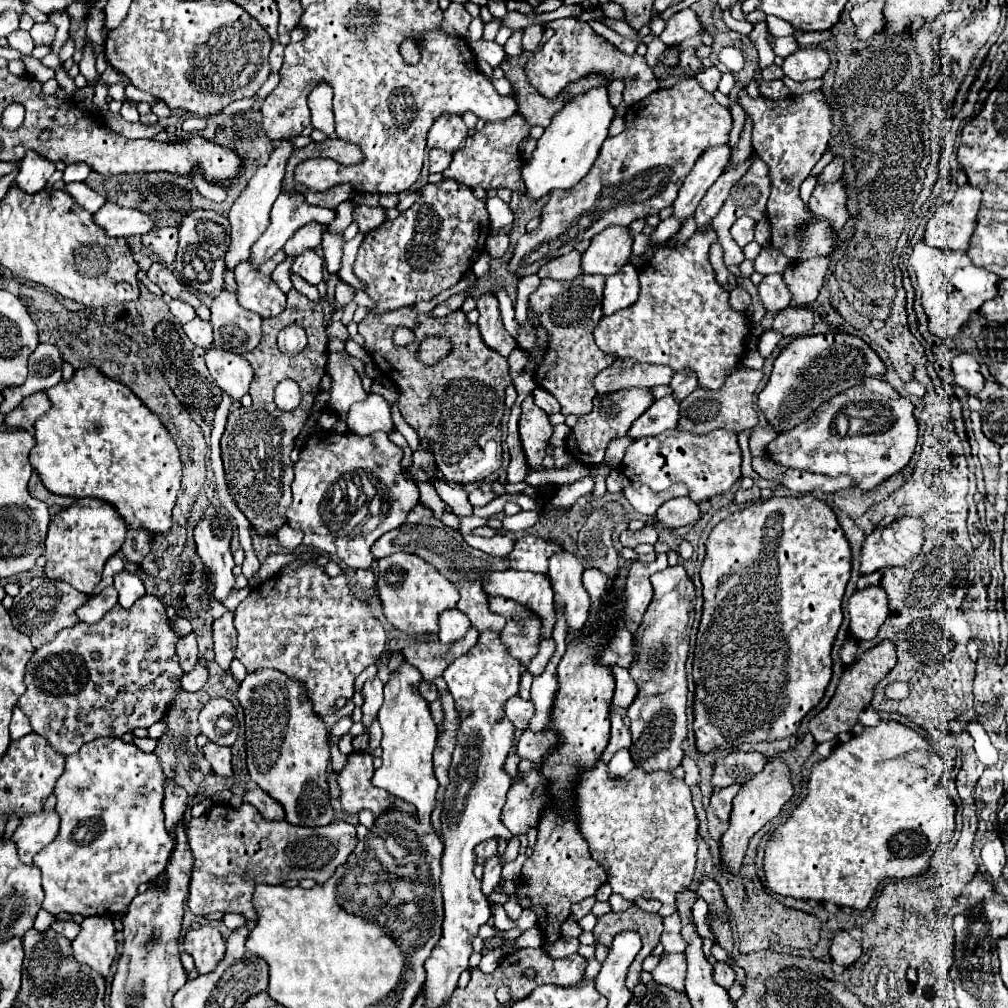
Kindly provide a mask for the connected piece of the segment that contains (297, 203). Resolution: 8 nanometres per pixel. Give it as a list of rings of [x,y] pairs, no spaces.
[[[282,192],[272,206],[270,226],[252,246],[250,264],[254,268],[260,268],[292,238],[292,234],[298,228],[310,222],[318,222],[326,226],[332,220],[334,220],[334,212],[330,208],[308,204],[300,192]]]

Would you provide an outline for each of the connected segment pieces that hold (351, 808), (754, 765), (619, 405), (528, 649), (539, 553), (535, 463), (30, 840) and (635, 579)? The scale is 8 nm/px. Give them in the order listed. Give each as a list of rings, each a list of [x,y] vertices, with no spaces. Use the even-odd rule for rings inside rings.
[[[352,752],[348,756],[346,768],[338,774],[338,784],[342,788],[342,808],[350,814],[358,814],[362,808],[370,808],[374,816],[380,816],[392,806],[410,810],[410,804],[390,796],[382,788],[372,786],[372,754],[370,752]]]
[[[730,752],[724,758],[724,764],[714,766],[712,786],[726,788],[732,784],[744,784],[754,774],[758,774],[766,764],[766,758],[760,752]]]
[[[628,388],[628,390],[618,390],[612,394],[598,394],[594,398],[594,408],[590,414],[582,416],[578,420],[578,424],[572,428],[570,436],[568,436],[568,450],[570,454],[586,464],[598,464],[604,460],[608,442],[614,438],[620,438],[628,432],[628,428],[632,426],[632,422],[642,416],[654,402],[652,390],[648,388]]]
[[[490,598],[490,608],[506,618],[502,642],[508,646],[512,656],[528,666],[532,656],[538,652],[540,620],[536,616],[526,616],[524,606],[506,598]]]
[[[522,536],[516,540],[514,550],[506,556],[506,560],[510,570],[528,570],[536,574],[546,574],[550,556],[558,552],[562,552],[562,542],[558,540]]]
[[[528,396],[522,402],[522,416],[520,416],[520,442],[526,456],[526,466],[532,472],[544,470],[542,460],[546,456],[546,448],[552,436],[552,424],[548,422],[548,416],[534,406],[532,396]]]
[[[38,812],[30,816],[22,816],[20,826],[16,828],[12,840],[18,846],[18,856],[24,864],[32,864],[36,852],[40,852],[46,844],[50,844],[60,828],[58,814],[52,812]]]
[[[667,553],[657,555],[656,562],[642,564],[634,562],[628,570],[626,578],[626,618],[634,624],[642,622],[646,608],[653,598],[653,588],[650,584],[650,574],[668,566]]]

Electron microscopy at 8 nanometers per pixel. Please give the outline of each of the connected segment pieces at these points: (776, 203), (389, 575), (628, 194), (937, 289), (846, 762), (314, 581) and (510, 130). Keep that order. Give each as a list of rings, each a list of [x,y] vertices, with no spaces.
[[[816,90],[802,96],[788,96],[784,100],[770,100],[764,96],[752,100],[746,92],[740,92],[740,104],[754,122],[754,152],[770,170],[770,198],[766,208],[772,232],[770,244],[790,258],[792,264],[800,264],[816,256],[832,256],[840,246],[840,238],[832,230],[832,224],[810,212],[806,202],[800,198],[800,184],[810,176],[812,168],[826,152],[832,132],[832,108],[824,102],[824,94]]]
[[[398,552],[378,560],[376,580],[386,620],[394,628],[410,636],[438,634],[438,616],[444,610],[456,608],[458,602],[458,588],[452,582],[448,582],[434,566],[408,552]]]
[[[684,78],[680,84],[674,84],[670,88],[660,88],[652,92],[648,98],[640,100],[638,104],[630,106],[624,116],[626,128],[622,134],[614,138],[606,138],[598,160],[594,162],[594,168],[584,176],[582,182],[578,182],[574,188],[566,192],[550,192],[548,202],[542,210],[542,222],[536,230],[524,234],[518,238],[514,256],[510,260],[508,270],[516,274],[518,278],[524,278],[528,274],[536,274],[538,268],[562,254],[568,254],[574,250],[574,246],[582,240],[592,240],[598,232],[602,232],[608,226],[620,224],[630,226],[632,220],[646,218],[652,214],[658,214],[662,208],[670,206],[674,198],[678,196],[678,188],[682,186],[682,180],[690,174],[690,168],[698,160],[698,156],[708,148],[716,144],[728,144],[728,134],[732,128],[732,116],[730,112],[720,106],[710,92],[706,92],[698,80]]]
[[[920,240],[914,246],[910,264],[916,270],[918,284],[922,290],[922,308],[928,316],[928,328],[942,340],[956,338],[966,326],[970,314],[980,310],[982,304],[992,300],[998,292],[998,276],[974,266],[966,252],[946,252],[930,248],[924,244],[924,240]]]
[[[882,720],[874,728],[864,728],[860,736],[852,736],[850,742],[838,744],[830,758],[814,764],[806,800],[768,842],[764,856],[768,886],[780,896],[866,910],[882,880],[924,874],[932,854],[944,842],[944,834],[952,838],[956,828],[952,798],[942,798],[936,792],[946,770],[946,760],[916,730],[894,720]]]
[[[302,564],[300,568],[284,568],[282,572],[274,574],[266,582],[258,584],[250,592],[250,596],[242,600],[242,604],[236,608],[234,628],[238,632],[236,658],[246,666],[246,670],[258,672],[264,668],[272,668],[302,682],[306,688],[306,696],[312,702],[314,714],[320,720],[324,720],[328,730],[342,716],[350,716],[354,710],[354,704],[346,702],[344,708],[334,712],[332,710],[334,700],[336,698],[350,700],[354,696],[356,676],[366,666],[374,664],[386,646],[386,632],[382,622],[374,616],[366,600],[354,596],[348,578],[344,574],[330,578],[324,572],[324,566],[316,566],[316,564]]]
[[[516,112],[514,116],[494,122],[494,124],[484,124],[482,130],[478,130],[474,136],[466,138],[466,146],[454,152],[452,164],[442,172],[444,178],[452,178],[458,184],[464,184],[468,188],[510,188],[510,190],[520,190],[524,194],[524,182],[520,178],[520,168],[522,168],[522,158],[520,158],[520,142],[528,136],[530,124],[526,124],[524,116]]]

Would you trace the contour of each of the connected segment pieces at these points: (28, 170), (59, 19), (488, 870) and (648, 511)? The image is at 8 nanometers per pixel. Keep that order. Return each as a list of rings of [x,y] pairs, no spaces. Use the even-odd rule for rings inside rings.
[[[30,150],[30,152],[26,152],[26,156],[20,162],[20,172],[14,182],[24,192],[36,194],[46,186],[48,178],[54,174],[54,170],[56,170],[56,166],[52,162],[44,160],[42,156],[38,156],[36,152]]]
[[[54,12],[54,14],[48,14],[48,20],[58,28],[56,38],[54,38],[54,42],[52,42],[52,52],[54,52],[54,54],[58,54],[58,52],[60,52],[60,48],[62,48],[62,44],[64,44],[64,42],[66,42],[66,38],[68,38],[70,16],[68,16],[68,12]]]
[[[498,856],[494,858],[488,858],[486,864],[484,864],[484,878],[482,878],[482,894],[488,898],[494,888],[498,886],[500,882],[500,872],[502,872],[502,866],[498,862]]]
[[[632,482],[624,488],[624,494],[636,512],[640,512],[642,516],[654,516],[656,510],[662,506],[662,502],[668,502],[674,496],[688,496],[688,486],[678,482],[678,484],[670,486],[668,490],[656,494],[650,490],[650,486],[646,486],[642,482]]]

